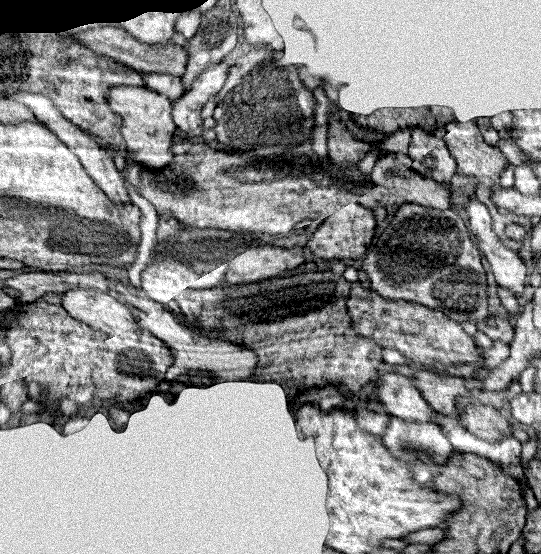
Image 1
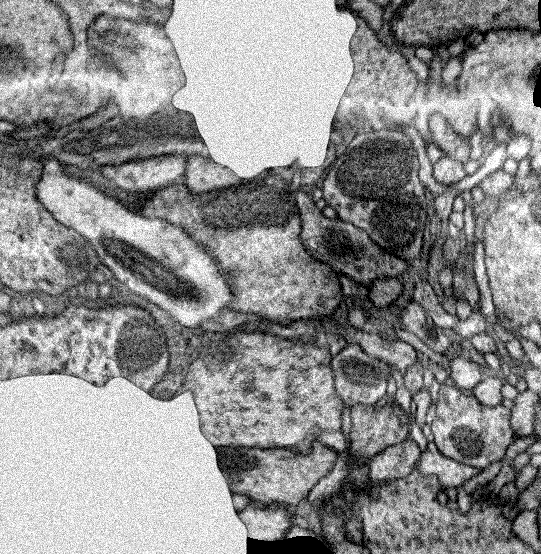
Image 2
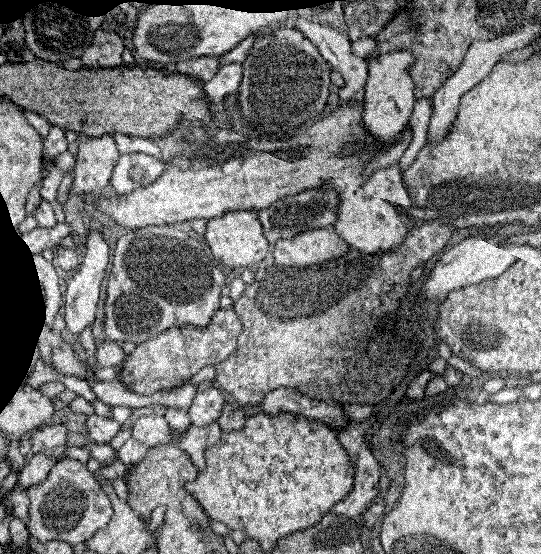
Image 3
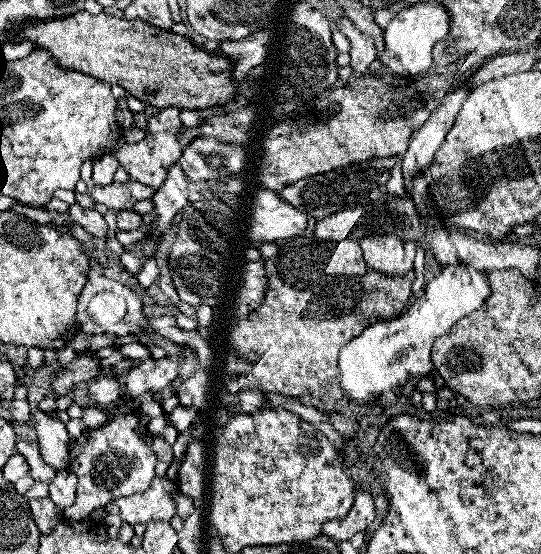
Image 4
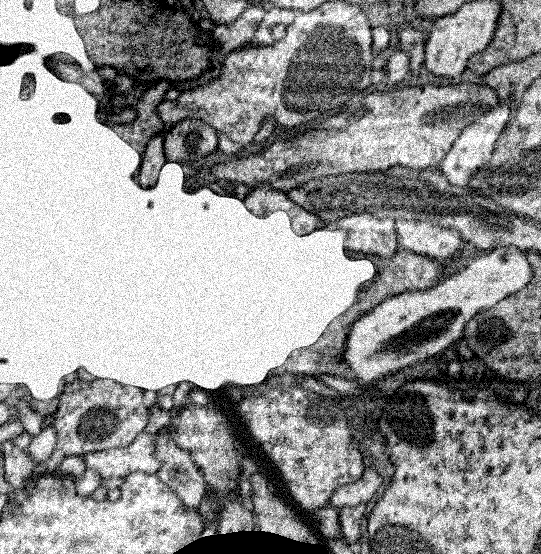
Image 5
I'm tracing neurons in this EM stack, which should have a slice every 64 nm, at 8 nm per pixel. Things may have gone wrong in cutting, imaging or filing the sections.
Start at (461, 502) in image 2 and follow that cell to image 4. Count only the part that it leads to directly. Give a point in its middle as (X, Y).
(112, 522)

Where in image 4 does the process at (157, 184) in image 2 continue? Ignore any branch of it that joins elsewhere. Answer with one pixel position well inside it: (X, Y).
(389, 255)

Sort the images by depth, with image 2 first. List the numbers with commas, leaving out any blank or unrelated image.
2, 5, 4, 1, 3

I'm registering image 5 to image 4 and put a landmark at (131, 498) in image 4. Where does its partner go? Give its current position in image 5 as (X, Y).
(115, 451)

